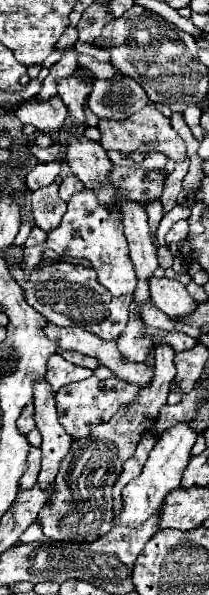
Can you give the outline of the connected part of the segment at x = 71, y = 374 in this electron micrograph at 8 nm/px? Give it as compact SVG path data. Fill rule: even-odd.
M60 352L50 356L50 364L48 364L48 372L46 372L46 380L50 380L50 384L54 384L54 390L70 384L70 382L80 382L94 376L94 370L76 366L68 360L62 358Z

